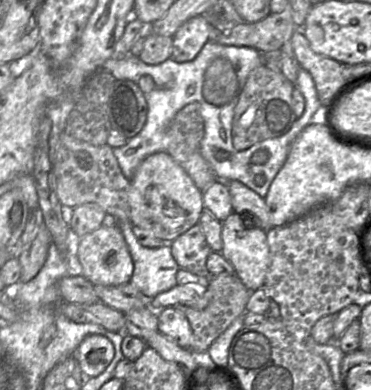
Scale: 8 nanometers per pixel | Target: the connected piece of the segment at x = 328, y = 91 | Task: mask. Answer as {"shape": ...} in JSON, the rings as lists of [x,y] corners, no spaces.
{"shape":[[[302,29],[294,32],[291,44],[300,67],[312,76],[323,107],[338,88],[347,81],[347,66],[353,64],[343,64],[314,52]]]}

